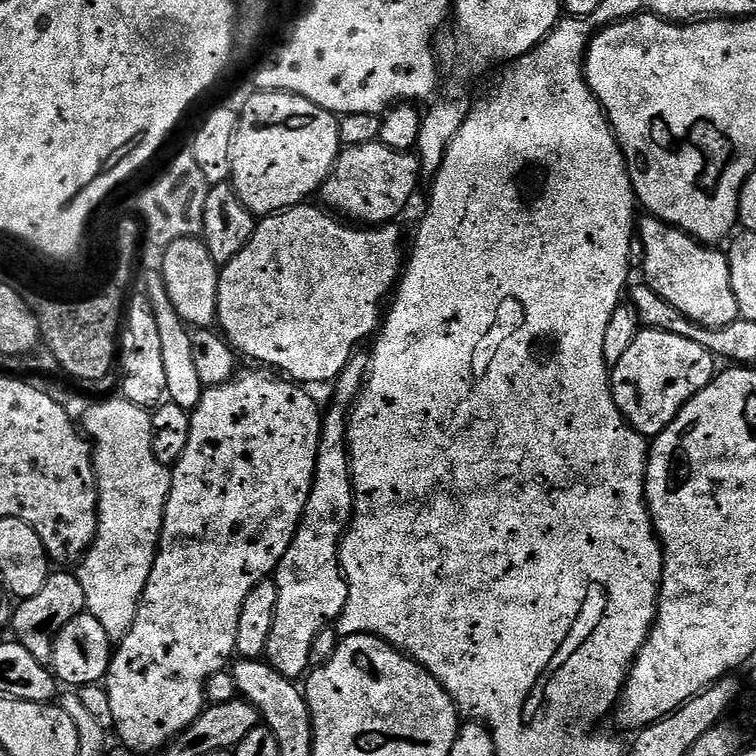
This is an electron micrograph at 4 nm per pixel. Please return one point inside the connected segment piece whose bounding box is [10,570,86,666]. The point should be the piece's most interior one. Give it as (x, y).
(37, 620)

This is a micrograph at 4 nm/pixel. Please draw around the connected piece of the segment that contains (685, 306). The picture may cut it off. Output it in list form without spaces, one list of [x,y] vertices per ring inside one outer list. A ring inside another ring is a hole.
[[[650,215],[639,221],[638,239],[646,246],[643,279],[649,288],[666,298],[674,310],[686,314],[686,318],[704,328],[730,326],[730,322],[740,319],[738,302],[730,286],[728,257],[719,247],[701,244],[693,236]]]

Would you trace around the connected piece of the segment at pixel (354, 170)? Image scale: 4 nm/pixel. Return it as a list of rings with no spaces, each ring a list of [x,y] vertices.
[[[382,143],[363,144],[353,148],[345,147],[336,159],[336,165],[326,178],[318,193],[323,207],[339,214],[345,221],[355,222],[360,226],[383,226],[395,221],[395,216],[404,212],[404,207],[412,200],[416,186],[422,182],[419,159],[412,152],[396,152]]]

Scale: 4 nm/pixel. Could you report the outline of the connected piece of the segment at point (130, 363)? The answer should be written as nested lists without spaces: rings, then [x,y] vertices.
[[[147,295],[131,297],[126,308],[126,323],[118,340],[118,368],[124,371],[120,380],[123,399],[149,410],[155,409],[167,397],[166,369],[162,359],[162,338],[158,334],[158,322]]]

